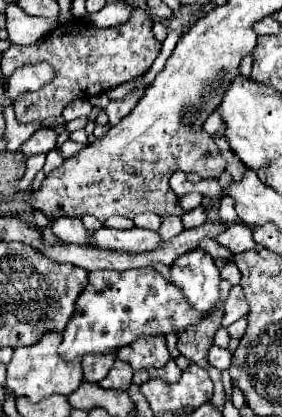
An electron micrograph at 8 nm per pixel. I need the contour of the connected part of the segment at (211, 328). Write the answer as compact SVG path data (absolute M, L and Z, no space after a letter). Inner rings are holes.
M210 312L198 324L188 326L178 334L178 352L186 356L192 364L198 364L204 370L214 370L208 366L208 348L212 346L214 332L222 326L222 312Z

